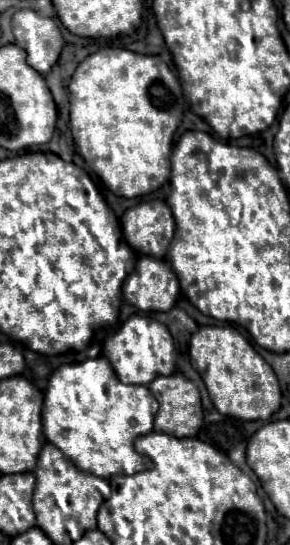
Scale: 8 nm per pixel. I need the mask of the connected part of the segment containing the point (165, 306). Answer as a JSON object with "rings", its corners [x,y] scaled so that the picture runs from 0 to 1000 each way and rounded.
{"rings":[[[486,472],[466,497],[424,519],[424,549],[493,571],[583,571],[617,545],[617,512],[569,475]]]}

